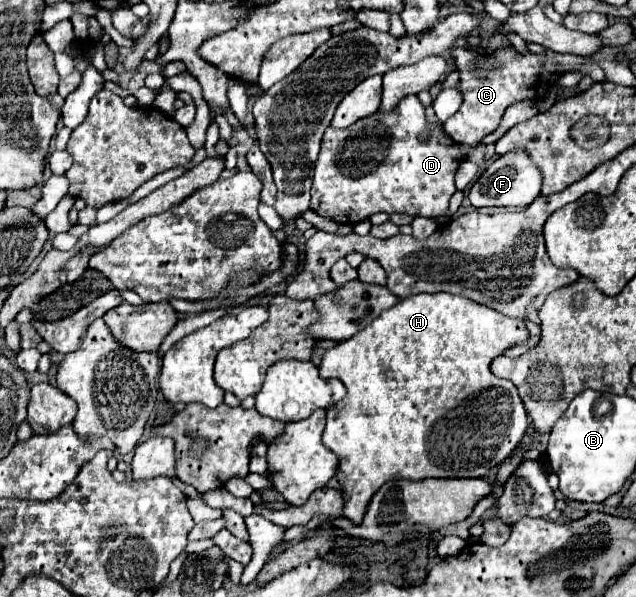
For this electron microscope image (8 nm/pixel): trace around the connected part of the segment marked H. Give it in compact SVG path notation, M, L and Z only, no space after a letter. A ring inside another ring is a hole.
M418 293L406 299L400 299L394 307L382 311L380 317L376 317L370 325L366 325L360 333L356 333L352 339L340 341L332 349L328 349L322 355L322 363L318 367L322 379L336 377L344 383L346 387L346 397L334 403L334 407L326 409L326 429L324 429L324 445L332 449L338 459L338 473L336 479L342 485L344 493L344 517L350 519L352 523L362 523L362 517L366 513L366 505L372 499L372 495L390 479L400 477L400 479L428 479L428 477L484 477L488 475L502 459L510 457L512 451L518 447L526 427L528 427L528 415L526 409L522 407L522 399L516 391L516 387L506 381L498 379L490 371L490 363L494 357L502 355L508 347L522 343L528 339L528 329L526 329L526 319L518 317L504 317L502 313L490 309L490 307L480 307L480 303L474 303L472 299L466 299L462 295L450 295L450 293Z

